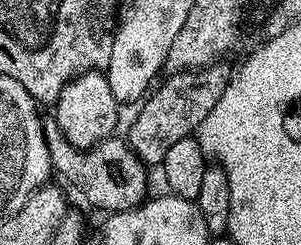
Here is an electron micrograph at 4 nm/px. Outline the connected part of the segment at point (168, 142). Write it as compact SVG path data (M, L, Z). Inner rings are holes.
M216 62L190 72L171 72L168 80L164 79L149 98L142 101L140 112L136 114L131 129L125 133L125 139L144 164L162 165L165 154L169 154L173 145L181 142L181 138L198 133L201 122L205 122L205 118L209 118L209 110L221 102L221 94L225 94L231 81L233 68L223 63L227 62Z

